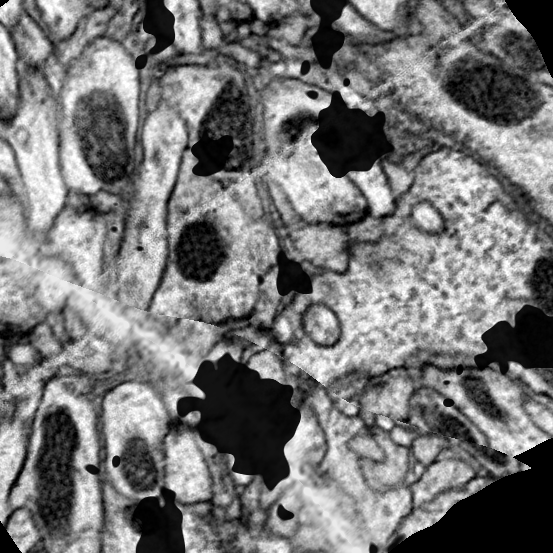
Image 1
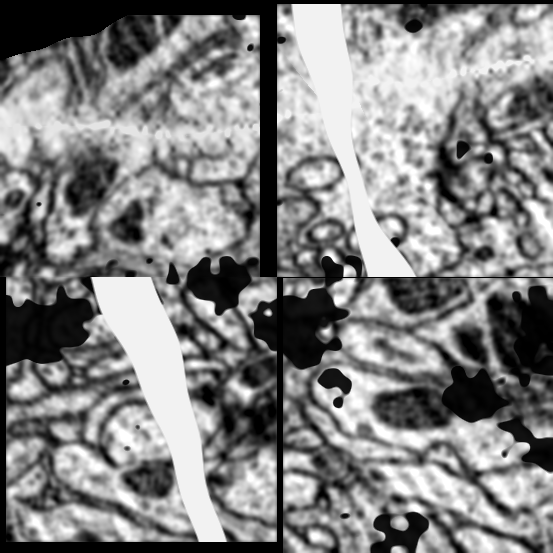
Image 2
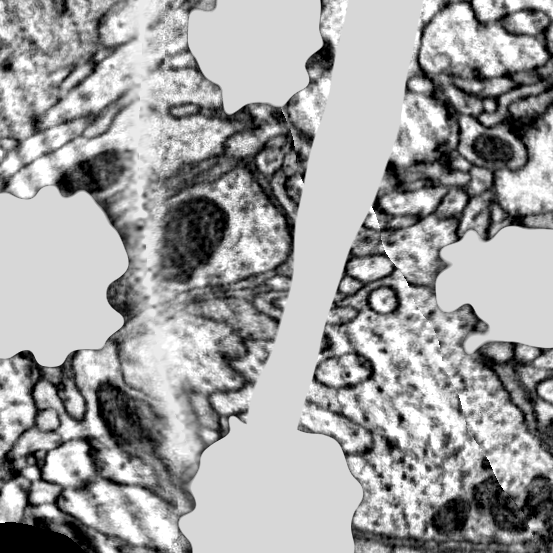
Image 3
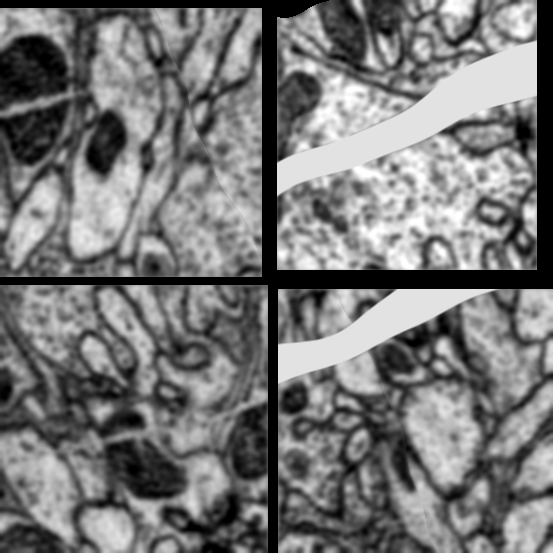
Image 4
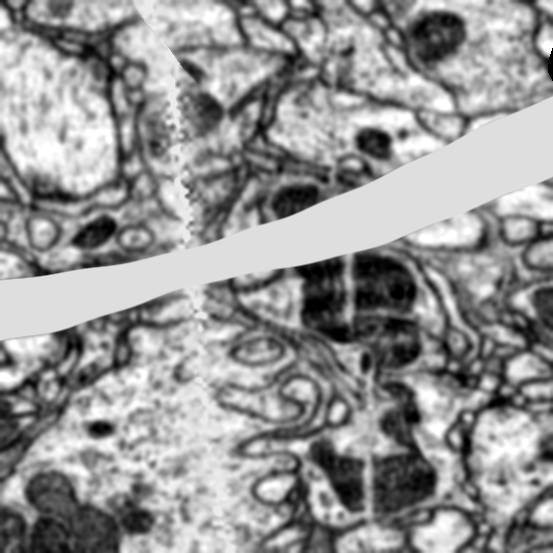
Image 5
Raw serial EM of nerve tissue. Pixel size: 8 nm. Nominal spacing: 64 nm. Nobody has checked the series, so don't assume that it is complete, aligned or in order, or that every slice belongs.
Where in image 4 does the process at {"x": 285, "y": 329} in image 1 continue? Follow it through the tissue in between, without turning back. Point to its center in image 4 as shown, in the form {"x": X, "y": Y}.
{"x": 532, "y": 210}

